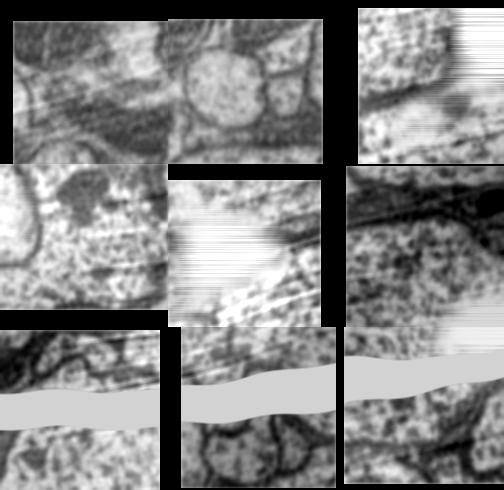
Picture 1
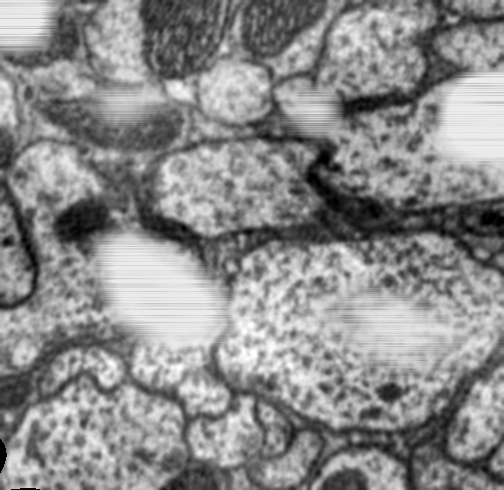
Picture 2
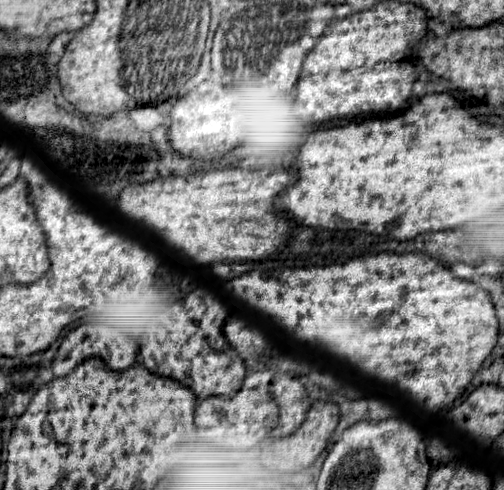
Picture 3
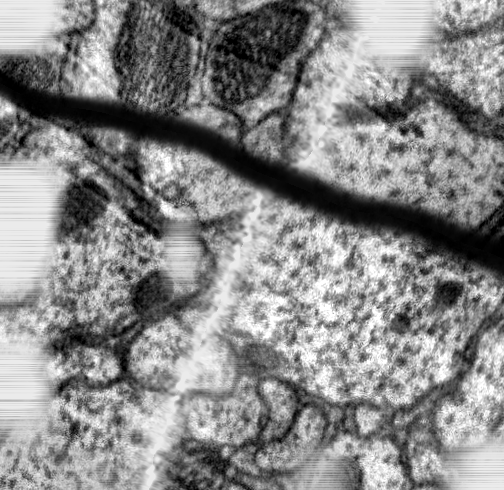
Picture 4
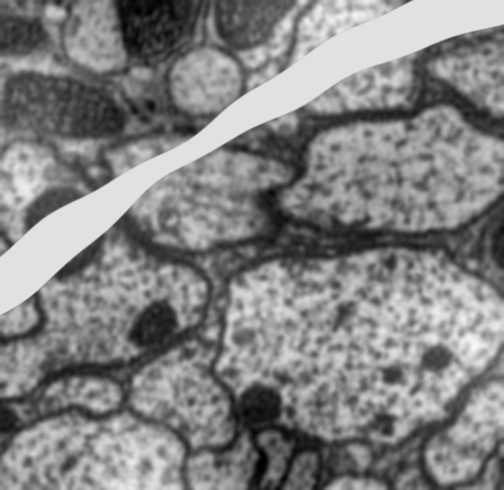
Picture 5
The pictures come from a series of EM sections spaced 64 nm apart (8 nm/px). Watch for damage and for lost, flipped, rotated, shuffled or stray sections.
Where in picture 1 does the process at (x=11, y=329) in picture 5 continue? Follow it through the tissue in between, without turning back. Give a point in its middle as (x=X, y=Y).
(x=0, y=220)

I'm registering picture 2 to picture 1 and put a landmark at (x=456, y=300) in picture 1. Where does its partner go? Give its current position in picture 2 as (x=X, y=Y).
(x=448, y=307)

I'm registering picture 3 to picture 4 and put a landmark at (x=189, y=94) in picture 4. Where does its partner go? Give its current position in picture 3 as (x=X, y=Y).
(x=192, y=71)

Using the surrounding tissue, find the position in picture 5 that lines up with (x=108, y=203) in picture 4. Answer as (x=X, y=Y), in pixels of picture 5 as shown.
(x=110, y=238)

